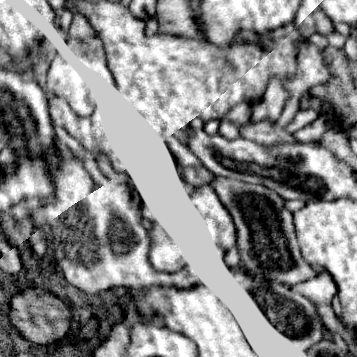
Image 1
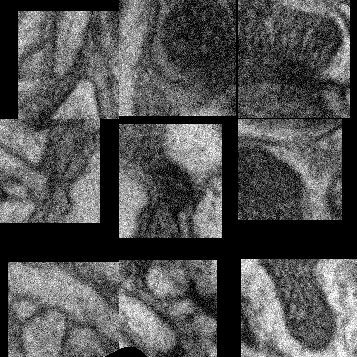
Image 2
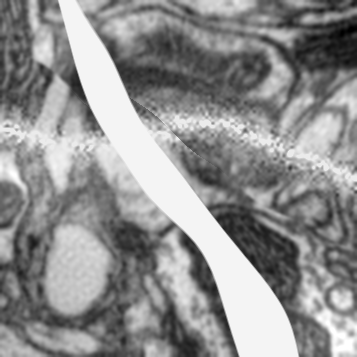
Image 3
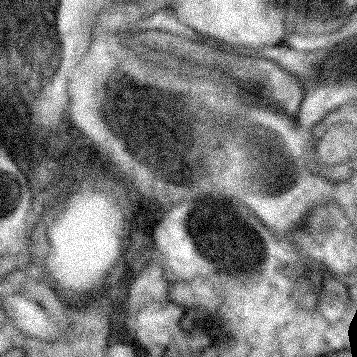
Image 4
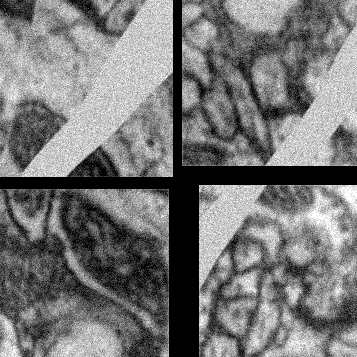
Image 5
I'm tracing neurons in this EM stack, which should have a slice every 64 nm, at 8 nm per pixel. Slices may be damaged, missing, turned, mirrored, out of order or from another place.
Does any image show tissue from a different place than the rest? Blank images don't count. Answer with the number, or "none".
1

